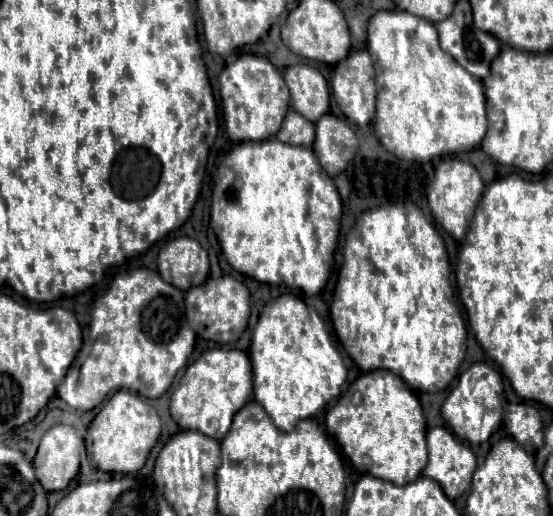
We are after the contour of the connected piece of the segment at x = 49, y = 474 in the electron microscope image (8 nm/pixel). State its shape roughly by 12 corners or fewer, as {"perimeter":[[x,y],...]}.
{"perimeter":[[57,424],[43,434],[33,466],[47,492],[77,476],[81,436]]}

